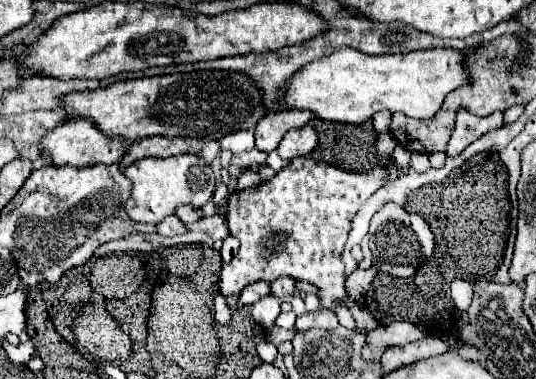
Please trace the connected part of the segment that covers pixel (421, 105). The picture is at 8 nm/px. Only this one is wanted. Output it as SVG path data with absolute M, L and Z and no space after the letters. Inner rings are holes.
M341 47L335 53L303 65L277 99L281 111L309 109L319 119L337 123L365 123L377 111L399 111L407 117L433 117L445 95L461 87L469 75L463 69L465 53L453 49L411 51L407 55L365 55L353 47Z

